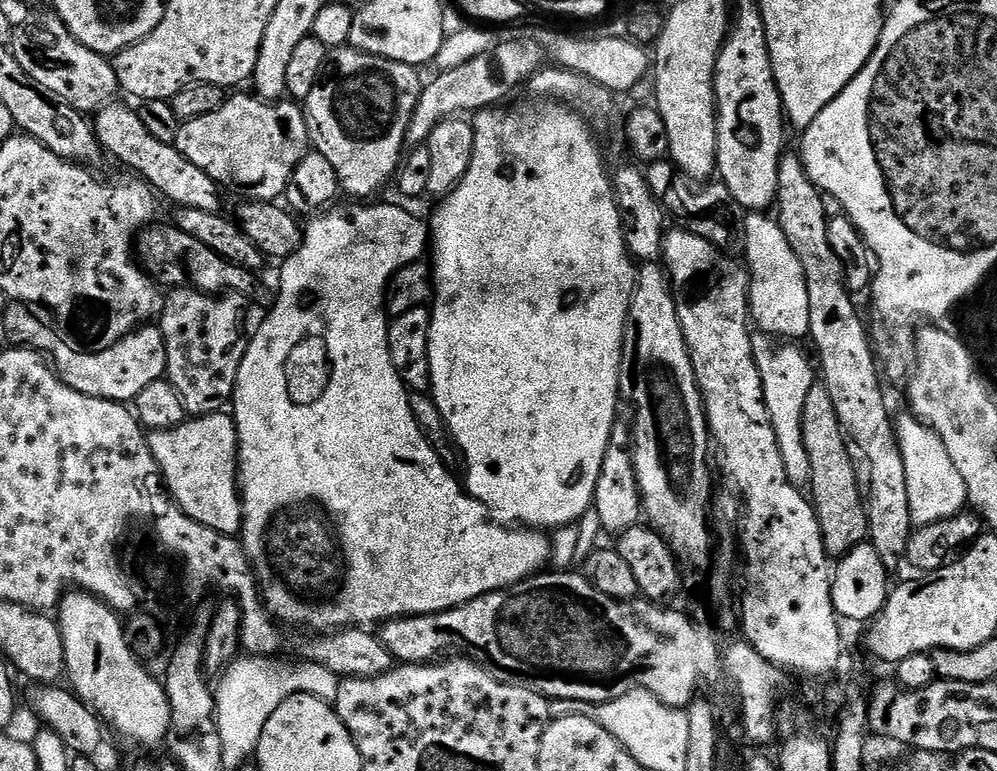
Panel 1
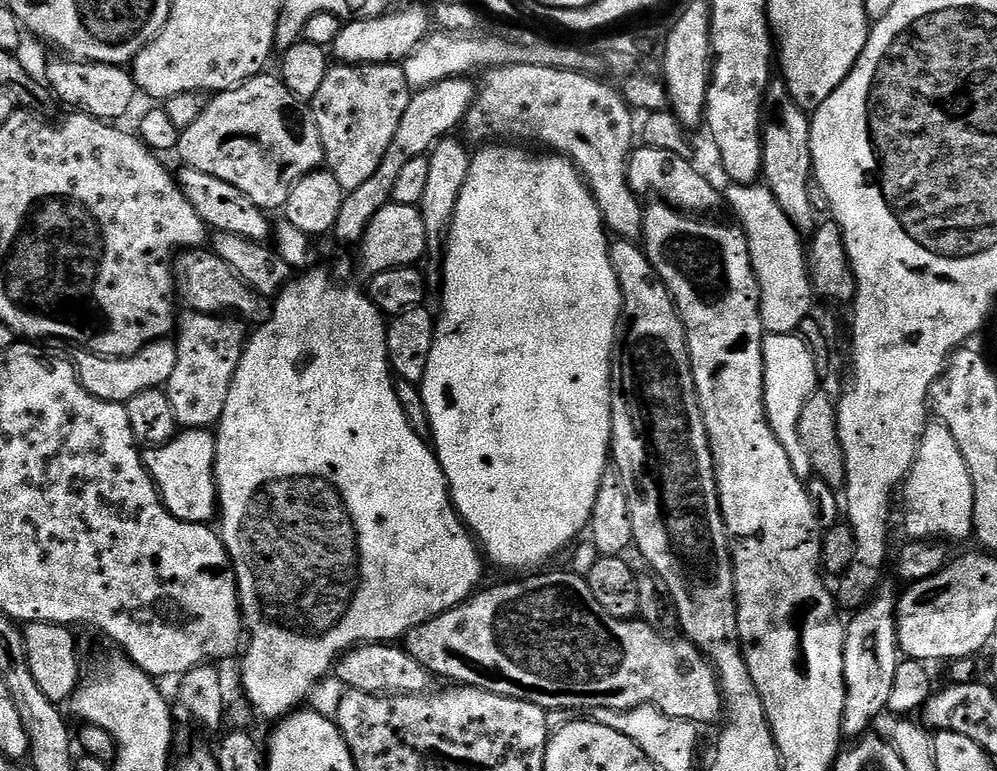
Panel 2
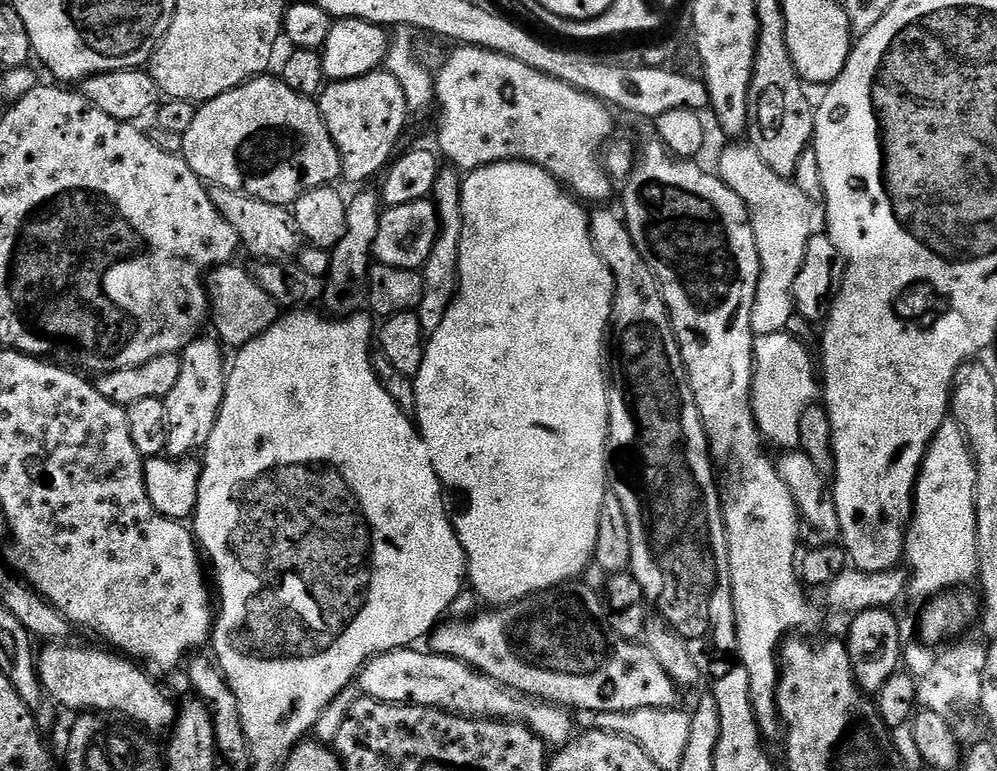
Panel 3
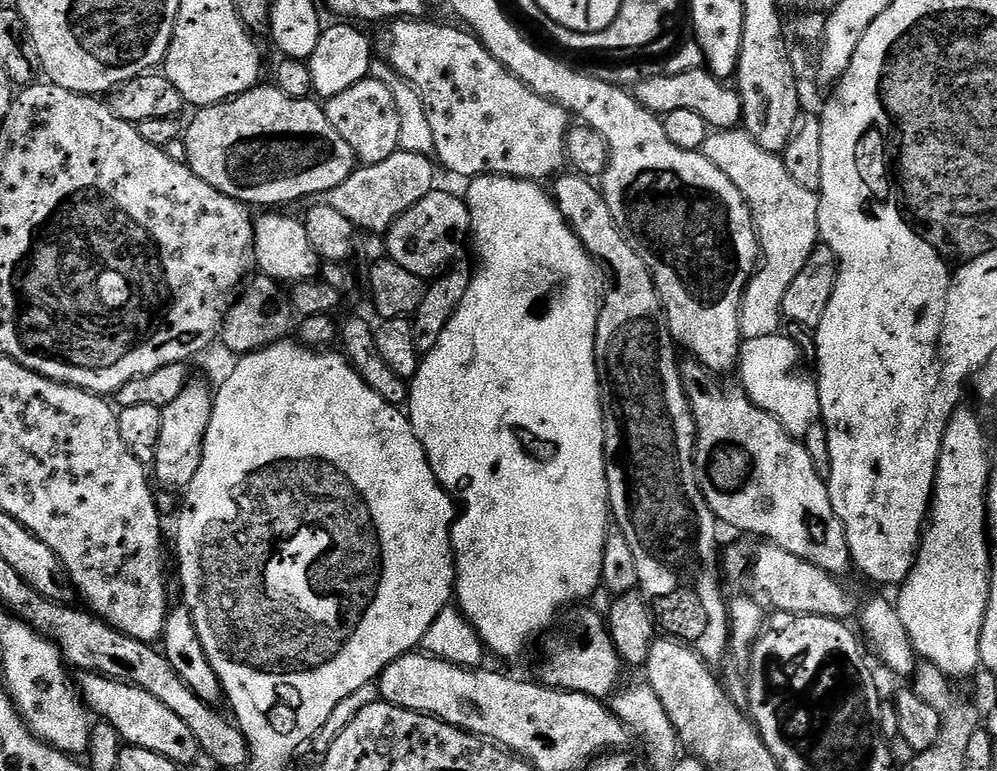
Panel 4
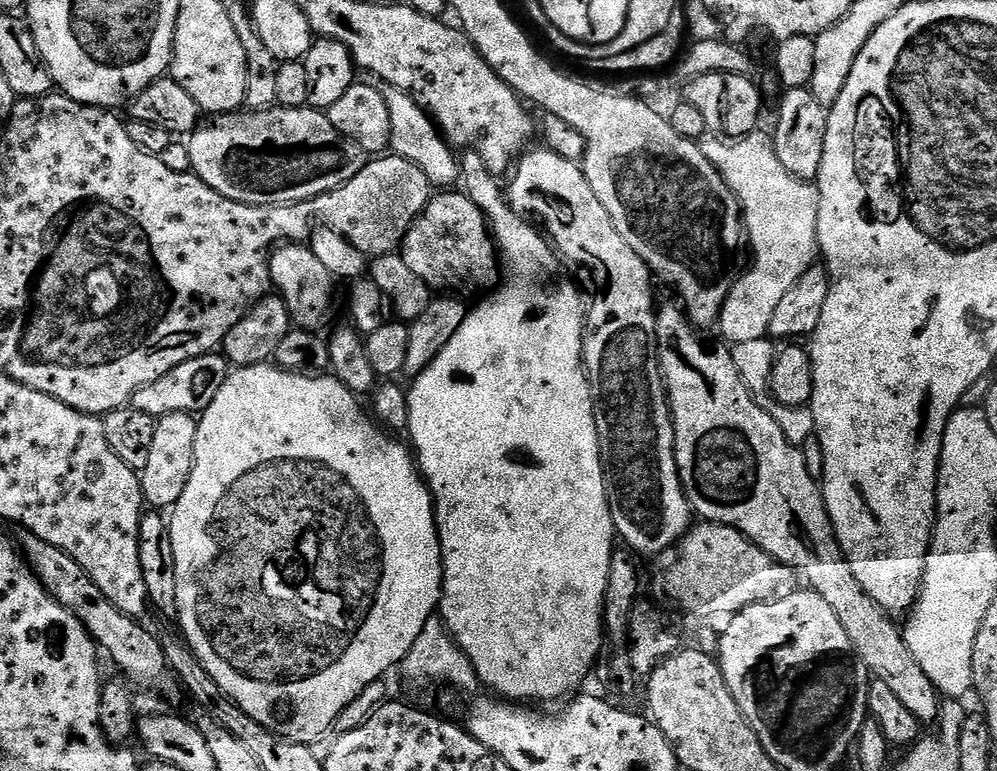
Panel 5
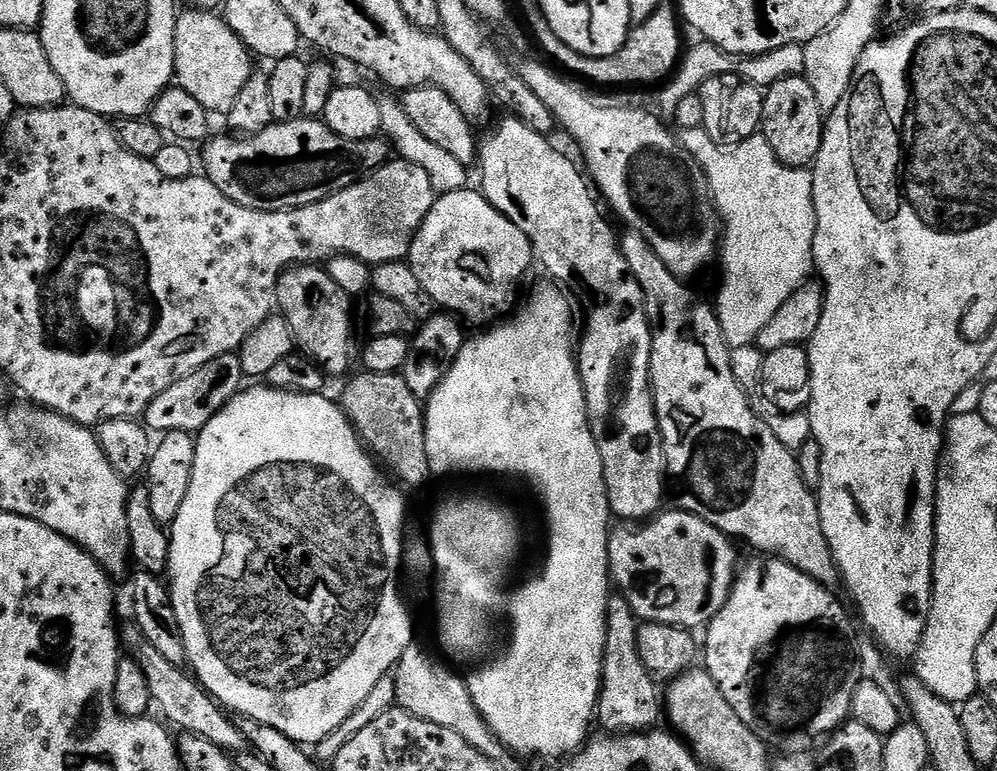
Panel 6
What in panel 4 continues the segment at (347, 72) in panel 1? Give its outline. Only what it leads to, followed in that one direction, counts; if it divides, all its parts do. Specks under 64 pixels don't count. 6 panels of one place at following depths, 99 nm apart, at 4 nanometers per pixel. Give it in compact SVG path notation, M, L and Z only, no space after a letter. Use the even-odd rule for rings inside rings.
M366 79L350 86L350 90L342 90L334 98L323 105L326 118L342 139L354 150L357 161L361 165L386 162L386 158L400 151L398 142L398 106L394 102L394 94L382 82Z

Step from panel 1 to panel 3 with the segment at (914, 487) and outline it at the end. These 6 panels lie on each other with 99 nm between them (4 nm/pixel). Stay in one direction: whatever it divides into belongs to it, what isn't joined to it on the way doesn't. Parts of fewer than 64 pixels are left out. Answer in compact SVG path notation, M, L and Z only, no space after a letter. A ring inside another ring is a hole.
M951 418L945 420L942 426L938 426L938 434L928 444L928 453L924 455L924 461L920 467L920 477L916 479L916 494L912 501L912 521L908 524L908 533L904 539L904 560L907 571L910 573L907 595L917 596L920 602L929 598L947 593L949 590L956 590L959 584L968 584L977 579L980 570L980 559L978 558L978 522L976 521L976 463L972 457L972 448L968 444L966 434L957 420Z

